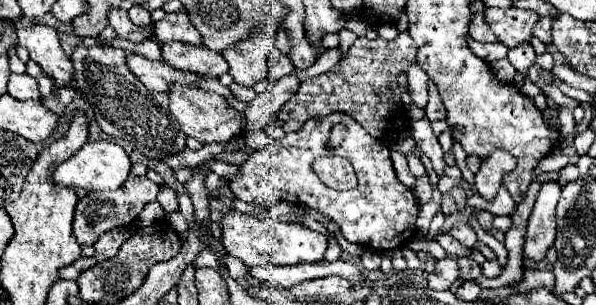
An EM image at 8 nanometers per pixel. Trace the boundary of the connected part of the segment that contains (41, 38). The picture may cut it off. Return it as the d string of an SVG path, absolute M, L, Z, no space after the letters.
M35 23L27 29L19 29L17 41L29 51L31 61L35 61L43 69L43 73L55 81L53 85L55 97L57 97L57 89L71 85L73 65L69 57L63 53L55 29Z

